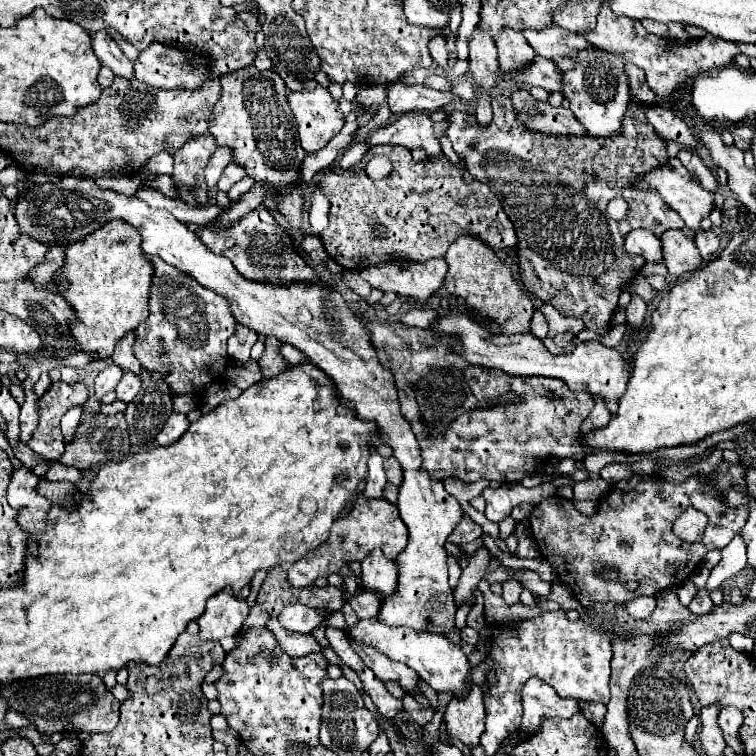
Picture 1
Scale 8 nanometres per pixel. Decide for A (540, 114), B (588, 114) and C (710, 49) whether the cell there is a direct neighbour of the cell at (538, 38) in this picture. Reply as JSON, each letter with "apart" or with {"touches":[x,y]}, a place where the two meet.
{"A":"apart","B":{"touches":[582,49]},"C":{"touches":[588,40]}}

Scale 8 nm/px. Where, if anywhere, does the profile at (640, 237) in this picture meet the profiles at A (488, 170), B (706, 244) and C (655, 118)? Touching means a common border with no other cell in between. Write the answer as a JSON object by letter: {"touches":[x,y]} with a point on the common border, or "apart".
{"A":{"touches":[638,253]},"B":"apart","C":"apart"}

